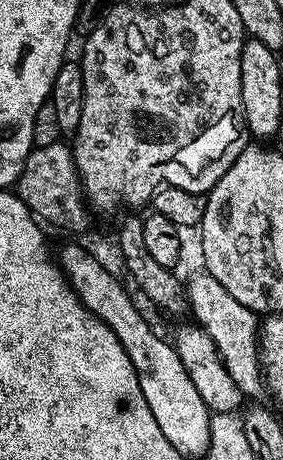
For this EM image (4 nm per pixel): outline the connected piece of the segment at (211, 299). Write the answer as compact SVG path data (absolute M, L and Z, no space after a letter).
M200 273L187 283L189 311L194 315L196 326L205 331L217 346L227 373L235 385L239 385L242 396L257 395L263 391L263 372L259 362L259 319L254 311L235 301L214 277Z

